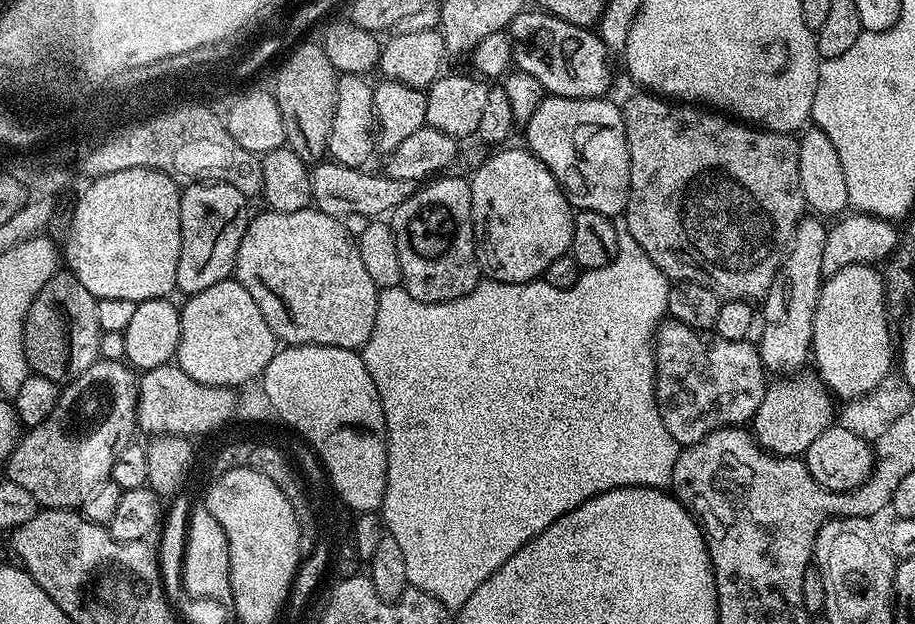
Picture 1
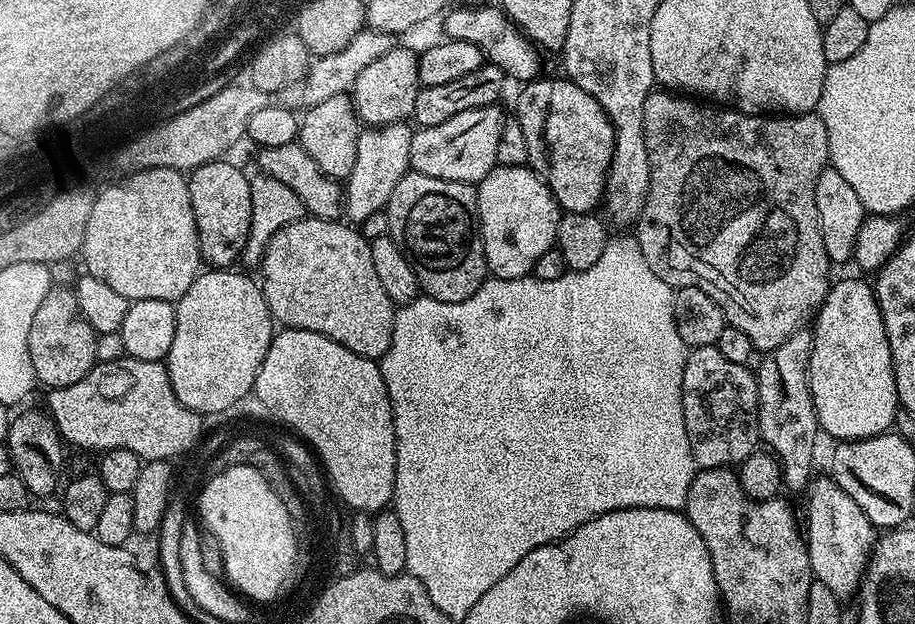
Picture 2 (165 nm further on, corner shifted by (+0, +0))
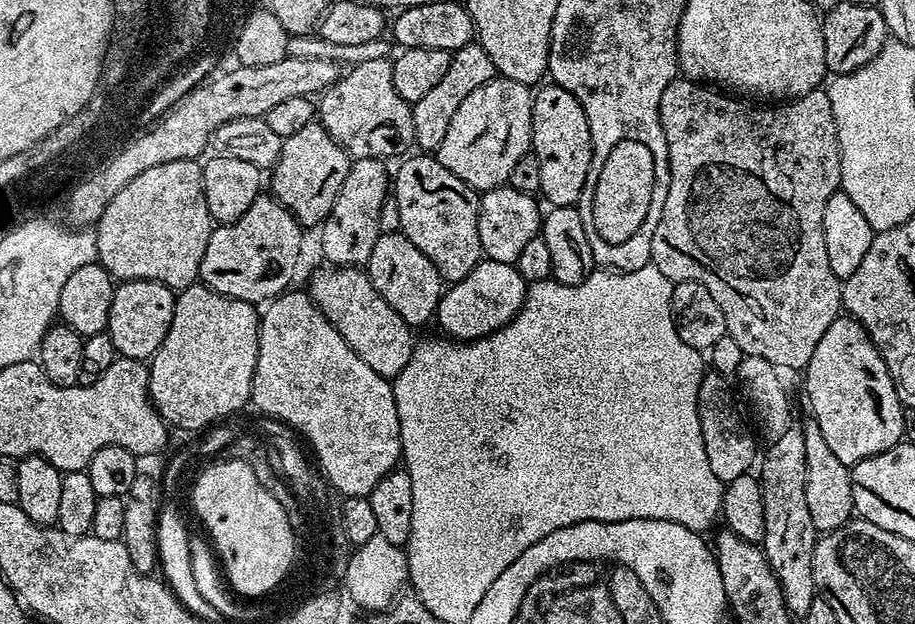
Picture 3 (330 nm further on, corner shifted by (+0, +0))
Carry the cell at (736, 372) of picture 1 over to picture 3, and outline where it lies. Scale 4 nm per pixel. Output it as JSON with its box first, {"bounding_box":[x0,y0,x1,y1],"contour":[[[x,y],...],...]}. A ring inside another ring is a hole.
{"bounding_box":[698,370,758,482],"contour":[[[708,370],[705,371],[704,377],[702,378],[702,382],[700,383],[700,386],[698,388],[698,422],[702,422],[702,446],[706,446],[706,462],[710,462],[710,470],[714,470],[714,478],[718,478],[722,482],[727,482],[729,480],[733,480],[734,478],[738,478],[739,476],[745,475],[749,471],[748,468],[757,463],[758,460],[758,452],[756,456],[756,440],[754,437],[752,437],[752,432],[750,429],[747,428],[746,425],[744,425],[744,420],[742,417],[740,417],[740,412],[738,409],[736,409],[736,400],[734,397],[732,397],[732,390],[734,394],[734,388],[733,385],[731,384],[732,388],[727,379],[723,376],[719,376],[718,373]]]}

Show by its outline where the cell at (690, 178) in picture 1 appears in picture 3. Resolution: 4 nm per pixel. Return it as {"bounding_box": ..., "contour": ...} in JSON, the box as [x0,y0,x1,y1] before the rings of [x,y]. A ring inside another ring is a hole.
{"bounding_box":[650,78,842,370],"contour":[[[677,78],[670,82],[670,86],[666,86],[666,90],[662,90],[660,121],[662,134],[666,134],[670,186],[666,190],[666,202],[662,206],[662,218],[654,230],[650,262],[658,270],[662,270],[662,274],[666,274],[670,281],[702,282],[702,286],[710,290],[714,302],[718,302],[718,307],[722,309],[728,335],[734,338],[734,342],[738,342],[745,356],[764,358],[779,370],[807,368],[810,358],[814,358],[814,349],[822,339],[822,334],[830,330],[830,322],[838,319],[842,312],[842,282],[836,277],[834,270],[830,270],[830,261],[826,258],[826,238],[822,234],[822,214],[826,211],[826,202],[830,202],[834,193],[841,191],[842,174],[838,126],[834,122],[834,110],[830,106],[827,91],[817,90],[801,96],[798,100],[780,102],[775,106],[761,106],[759,103],[725,94],[715,87],[705,86],[695,80]]]}

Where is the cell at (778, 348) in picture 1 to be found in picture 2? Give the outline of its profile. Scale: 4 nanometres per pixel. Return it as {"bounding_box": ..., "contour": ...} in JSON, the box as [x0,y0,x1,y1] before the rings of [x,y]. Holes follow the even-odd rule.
{"bounding_box":[755,330,818,493],"contour":[[[801,330],[790,334],[782,346],[763,353],[764,361],[755,371],[758,386],[758,422],[763,447],[780,464],[780,478],[785,489],[803,493],[813,479],[812,455],[816,452],[818,425],[810,394],[808,367],[812,353],[812,333]]]}

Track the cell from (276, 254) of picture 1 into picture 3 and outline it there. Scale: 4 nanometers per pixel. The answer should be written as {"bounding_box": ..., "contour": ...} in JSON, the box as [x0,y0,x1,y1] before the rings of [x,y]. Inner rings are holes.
{"bounding_box":[310,266,414,378],"contour":[[[323,266],[312,276],[310,295],[312,301],[326,314],[326,318],[346,338],[350,350],[378,374],[395,378],[410,362],[414,339],[413,329],[395,310],[390,310],[390,302],[374,290],[367,271],[363,267],[338,268]]]}

